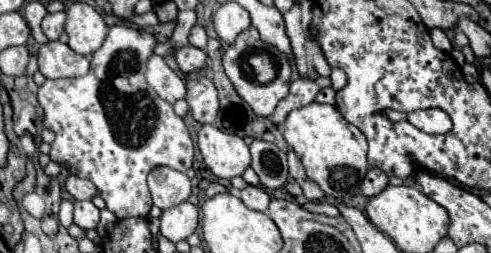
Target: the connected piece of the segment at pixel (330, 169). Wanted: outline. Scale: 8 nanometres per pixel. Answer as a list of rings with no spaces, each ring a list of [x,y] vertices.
[[[310,103],[302,109],[294,109],[284,121],[284,139],[288,147],[300,157],[306,175],[316,181],[326,195],[348,203],[348,199],[360,191],[360,183],[368,171],[368,143],[362,131],[348,123],[336,107]]]

